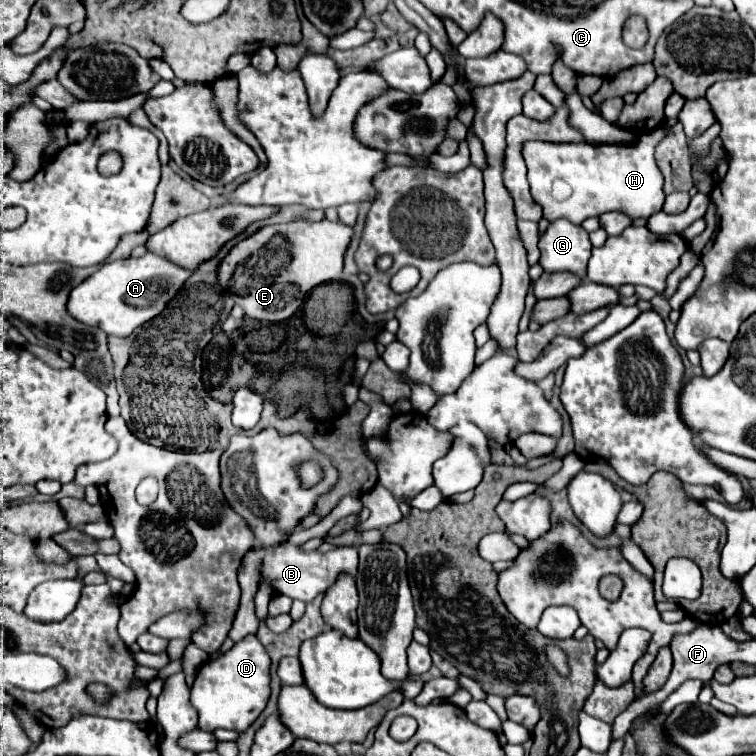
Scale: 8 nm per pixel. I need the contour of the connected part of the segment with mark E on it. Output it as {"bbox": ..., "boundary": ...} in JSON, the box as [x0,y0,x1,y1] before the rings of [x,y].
{"bbox":[219,219,353,323],"boundary":[[[327,219],[319,223],[295,221],[263,227],[231,249],[221,265],[219,283],[245,309],[247,317],[271,323],[289,319],[313,287],[341,279],[343,257],[351,237],[353,227]]]}

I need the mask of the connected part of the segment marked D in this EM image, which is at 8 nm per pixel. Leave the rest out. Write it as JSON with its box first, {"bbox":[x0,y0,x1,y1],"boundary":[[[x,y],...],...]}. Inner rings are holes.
{"bbox":[191,635,271,733],"boundary":[[[255,635],[245,637],[243,641],[235,643],[227,653],[203,663],[191,687],[191,703],[199,711],[199,729],[207,733],[213,733],[215,729],[233,729],[239,733],[245,731],[265,709],[271,695],[269,683],[271,683],[271,659]]]}

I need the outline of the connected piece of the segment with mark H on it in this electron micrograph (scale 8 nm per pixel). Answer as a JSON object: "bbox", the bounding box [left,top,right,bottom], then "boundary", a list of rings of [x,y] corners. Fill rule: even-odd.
{"bbox":[523,129,667,225],"boundary":[[[655,129],[639,137],[635,147],[629,145],[579,143],[579,145],[555,145],[543,141],[525,143],[523,157],[527,163],[527,179],[533,199],[543,207],[543,215],[549,221],[567,217],[575,225],[581,225],[587,217],[597,217],[607,211],[625,211],[629,217],[651,217],[661,211],[663,175],[659,173],[653,151],[663,139],[667,129]]]}

